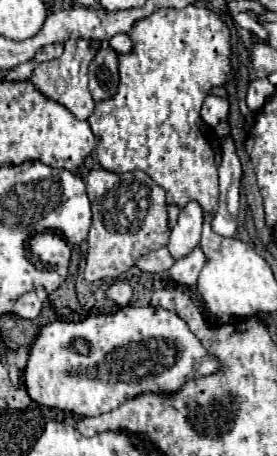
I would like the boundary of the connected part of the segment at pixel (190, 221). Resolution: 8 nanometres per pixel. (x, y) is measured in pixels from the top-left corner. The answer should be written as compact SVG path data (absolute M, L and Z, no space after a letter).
M190 200L178 216L176 226L172 228L168 250L174 258L186 256L192 248L200 244L200 232L202 232L202 208L196 200Z

